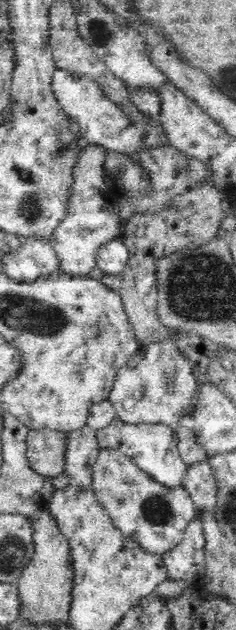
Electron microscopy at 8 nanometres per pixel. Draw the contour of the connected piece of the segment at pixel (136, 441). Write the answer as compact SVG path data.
M116 418L106 428L97 431L96 438L100 449L116 449L134 459L134 462L151 474L157 482L162 482L167 486L182 485L182 479L188 470L188 465L184 462L178 444L180 439L176 427L162 423L127 423L120 418Z

